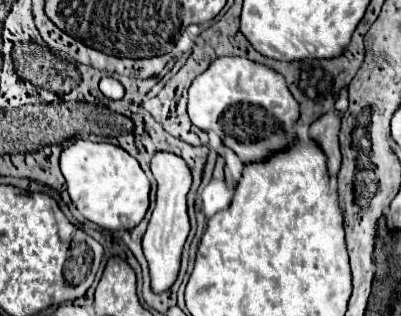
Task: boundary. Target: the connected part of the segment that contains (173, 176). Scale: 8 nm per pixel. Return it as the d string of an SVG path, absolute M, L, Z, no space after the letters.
M156 151L152 155L150 171L158 183L158 191L156 191L156 209L154 209L152 219L148 223L148 229L142 237L142 251L144 251L144 257L146 257L148 267L150 267L152 291L160 295L166 289L170 289L178 277L182 247L184 247L186 237L190 233L186 195L188 195L190 185L192 185L192 173L182 157L168 153L168 151Z

